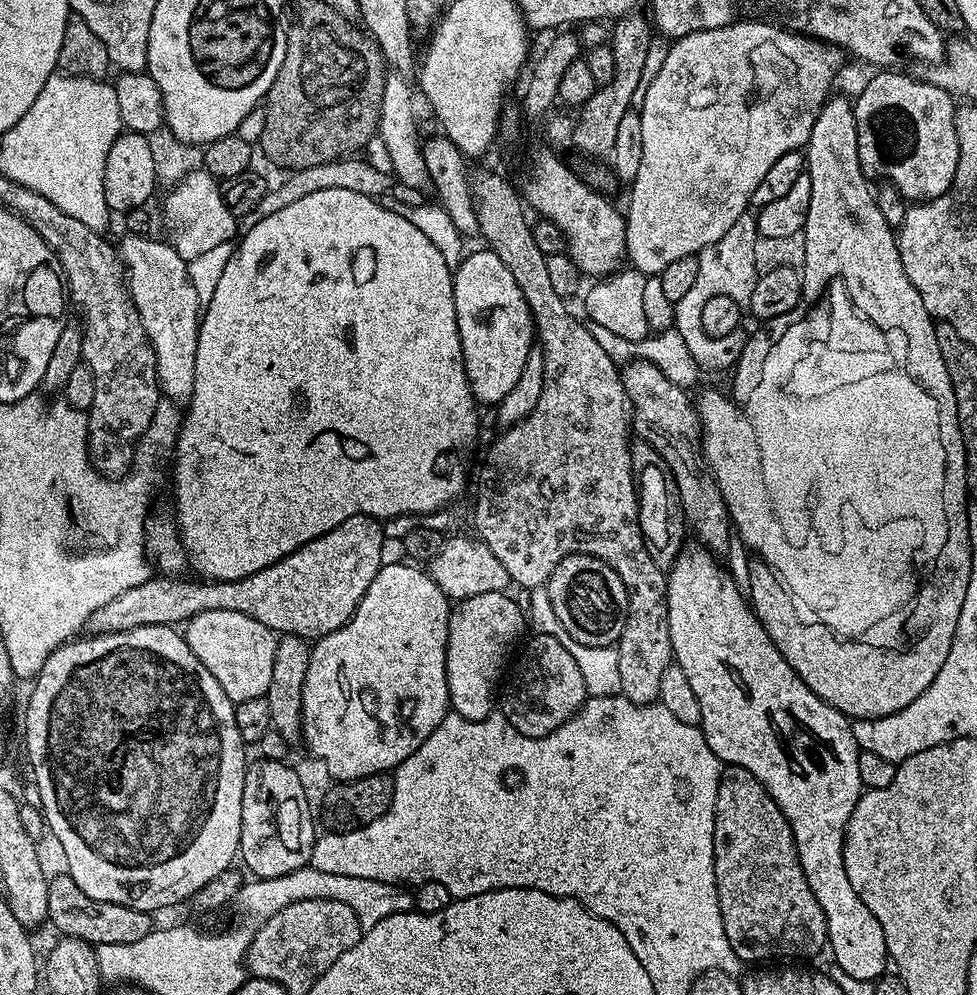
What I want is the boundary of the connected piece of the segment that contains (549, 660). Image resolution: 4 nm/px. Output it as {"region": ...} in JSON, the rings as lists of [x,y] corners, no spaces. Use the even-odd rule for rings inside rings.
{"region":[[[543,634],[533,637],[528,645],[525,643],[519,649],[507,673],[506,683],[498,696],[498,708],[510,726],[524,736],[545,736],[572,719],[588,700],[589,694],[586,682],[582,682],[582,670],[578,670],[578,662],[574,662],[570,650],[566,650],[558,638]]]}

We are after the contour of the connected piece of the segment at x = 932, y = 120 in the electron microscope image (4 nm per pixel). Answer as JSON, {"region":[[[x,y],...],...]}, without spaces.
{"region":[[[880,70],[877,71],[876,77],[870,86],[863,90],[862,94],[854,100],[856,110],[856,129],[858,130],[858,158],[865,176],[875,178],[875,176],[884,176],[887,183],[893,184],[894,187],[908,202],[927,202],[938,198],[954,182],[954,174],[958,170],[958,158],[960,157],[960,147],[958,146],[958,134],[956,133],[956,109],[957,101],[951,92],[942,90],[938,86],[928,83],[927,79],[920,78],[915,80],[912,76],[903,76],[900,70]]]}

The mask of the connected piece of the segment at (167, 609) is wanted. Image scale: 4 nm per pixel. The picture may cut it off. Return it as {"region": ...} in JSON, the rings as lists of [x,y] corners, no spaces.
{"region":[[[352,515],[334,530],[244,579],[192,582],[170,576],[150,576],[141,586],[126,590],[96,610],[89,620],[89,631],[104,635],[138,626],[176,626],[206,610],[233,610],[262,622],[273,633],[320,639],[340,629],[353,616],[358,602],[383,568],[382,528],[383,523],[373,516]]]}

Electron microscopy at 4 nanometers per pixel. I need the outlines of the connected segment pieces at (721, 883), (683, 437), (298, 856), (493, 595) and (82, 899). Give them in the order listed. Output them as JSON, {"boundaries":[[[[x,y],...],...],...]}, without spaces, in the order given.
{"boundaries":[[[[733,764],[727,765],[720,774],[714,814],[714,874],[722,926],[726,926],[726,938],[730,938],[730,946],[741,962],[800,962],[796,960],[808,960],[825,951],[828,942],[826,914],[822,914],[822,906],[818,906],[818,898],[814,898],[810,882],[806,882],[790,822],[762,782],[758,782],[750,770]]],[[[634,360],[629,363],[622,372],[624,378],[624,389],[630,398],[634,409],[634,432],[639,439],[648,443],[668,464],[672,471],[674,482],[680,491],[680,505],[684,511],[684,518],[687,527],[690,529],[697,541],[703,544],[713,554],[724,554],[727,551],[727,544],[730,542],[731,528],[728,518],[728,507],[724,505],[716,479],[712,477],[712,470],[708,467],[704,458],[702,447],[702,433],[700,431],[700,415],[696,412],[696,405],[693,397],[685,389],[675,385],[674,382],[662,374],[658,366],[652,365],[646,360]]],[[[256,760],[244,769],[242,834],[239,859],[244,859],[253,877],[282,878],[290,870],[309,867],[318,829],[312,825],[308,792],[300,776],[280,760]]],[[[507,591],[474,594],[474,598],[459,601],[450,614],[446,650],[448,703],[455,715],[467,720],[485,720],[493,715],[498,685],[521,643],[526,612],[508,595]]],[[[69,875],[58,876],[48,881],[49,912],[47,919],[60,931],[61,937],[73,936],[82,938],[90,945],[97,944],[129,944],[146,938],[154,930],[153,913],[134,910],[130,906],[122,906],[114,902],[98,902],[90,898],[90,894],[82,894],[82,890]]]]}

